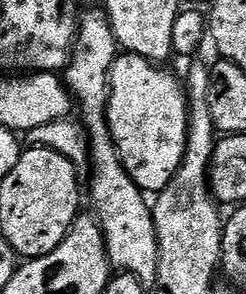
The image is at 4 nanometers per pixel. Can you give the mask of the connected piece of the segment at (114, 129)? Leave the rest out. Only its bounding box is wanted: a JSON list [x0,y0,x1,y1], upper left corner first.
[105,54,189,193]

